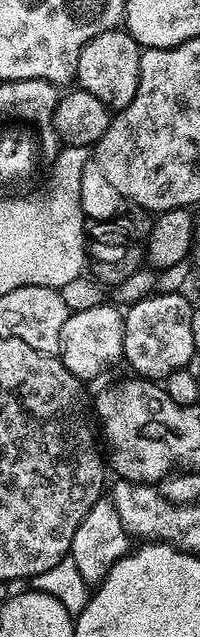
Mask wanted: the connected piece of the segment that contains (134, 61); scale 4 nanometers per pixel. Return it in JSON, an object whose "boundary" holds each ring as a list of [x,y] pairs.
{"boundary":[[[123,27],[110,29],[89,39],[77,59],[75,81],[78,88],[95,95],[111,111],[129,107],[129,103],[133,103],[133,95],[137,95],[142,54],[143,49],[136,43],[134,36]]]}

